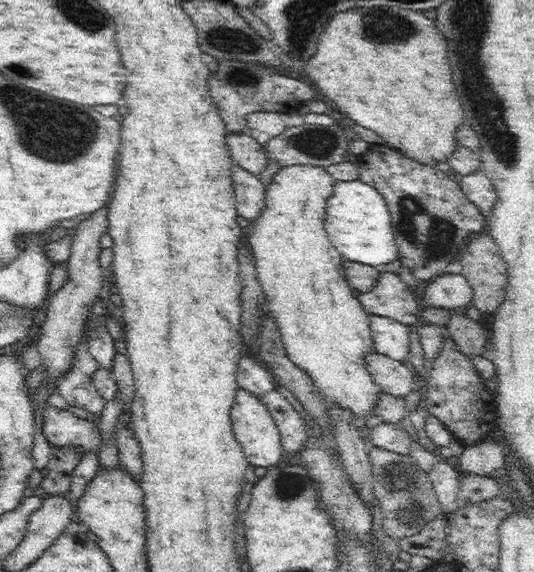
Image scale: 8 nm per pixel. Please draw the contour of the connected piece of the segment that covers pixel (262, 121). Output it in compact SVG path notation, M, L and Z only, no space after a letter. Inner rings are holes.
M296 111L289 113L256 112L248 116L246 128L257 143L268 148L269 140L283 134L288 128L303 123L303 116Z

